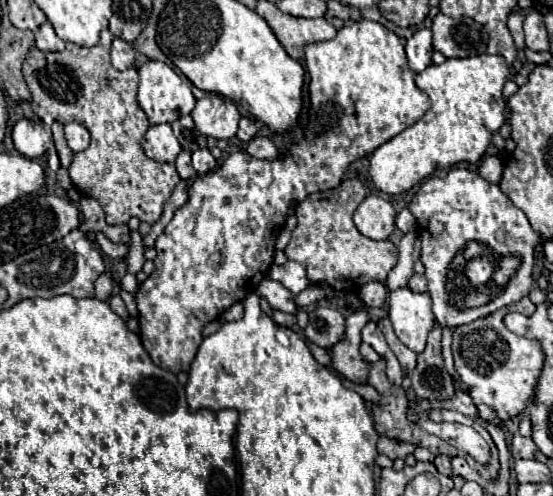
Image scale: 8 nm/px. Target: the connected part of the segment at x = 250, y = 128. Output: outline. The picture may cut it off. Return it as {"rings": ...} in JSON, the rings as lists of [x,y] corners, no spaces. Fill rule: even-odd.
{"rings":[[[244,116],[244,118],[240,120],[240,128],[238,128],[238,134],[236,134],[236,136],[238,136],[242,142],[248,142],[250,138],[256,136],[256,132],[258,132],[256,120],[252,120],[250,116]]]}

